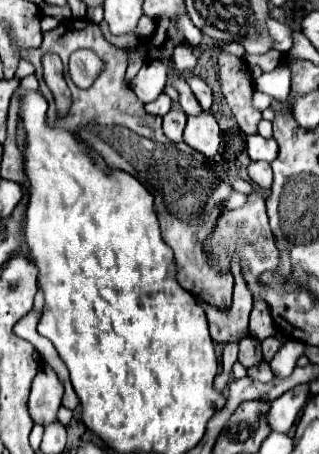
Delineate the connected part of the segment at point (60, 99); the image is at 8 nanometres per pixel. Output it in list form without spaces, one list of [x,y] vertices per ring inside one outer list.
[[[45,54],[43,56],[43,72],[45,72],[45,82],[51,88],[57,108],[59,108],[59,116],[67,114],[67,108],[71,104],[71,94],[69,88],[65,84],[63,78],[63,64],[61,58],[57,54]]]

